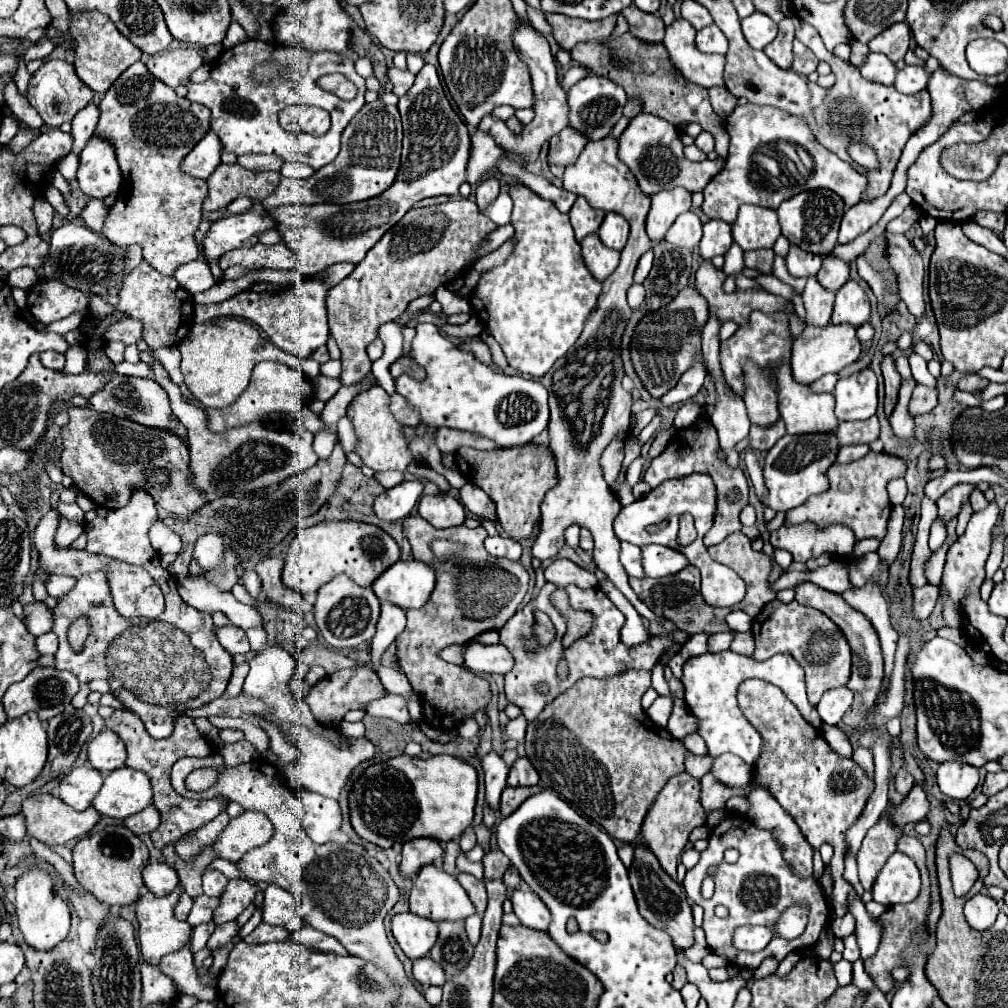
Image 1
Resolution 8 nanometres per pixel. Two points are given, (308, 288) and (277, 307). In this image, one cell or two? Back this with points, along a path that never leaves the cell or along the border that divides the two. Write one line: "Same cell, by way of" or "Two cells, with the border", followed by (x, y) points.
Same cell, by way of (301, 299)

